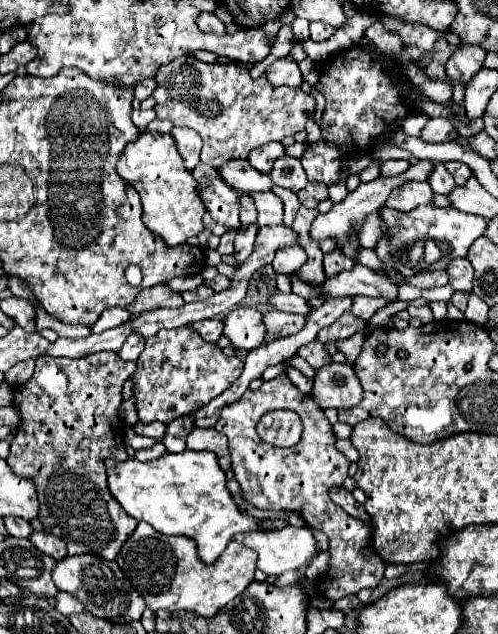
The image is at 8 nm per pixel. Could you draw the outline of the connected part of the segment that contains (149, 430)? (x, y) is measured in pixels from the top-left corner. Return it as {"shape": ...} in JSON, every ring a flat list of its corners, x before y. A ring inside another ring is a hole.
{"shape":[[160,421,156,423,150,423,150,425,142,425,142,423,136,423,134,425,134,431,138,435,144,435,144,437,154,437,154,439,162,439,164,437,164,431,166,431,166,425,162,425]]}

